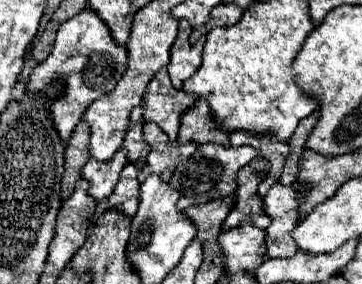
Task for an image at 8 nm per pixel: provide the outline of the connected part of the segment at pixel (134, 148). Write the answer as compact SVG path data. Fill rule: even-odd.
M141 105L135 107L131 111L131 119L129 119L129 129L125 133L125 139L123 139L123 145L121 145L125 151L127 151L127 159L129 163L137 163L145 151L145 155L149 153L149 145L145 145L145 139L143 139L143 119L141 119Z

